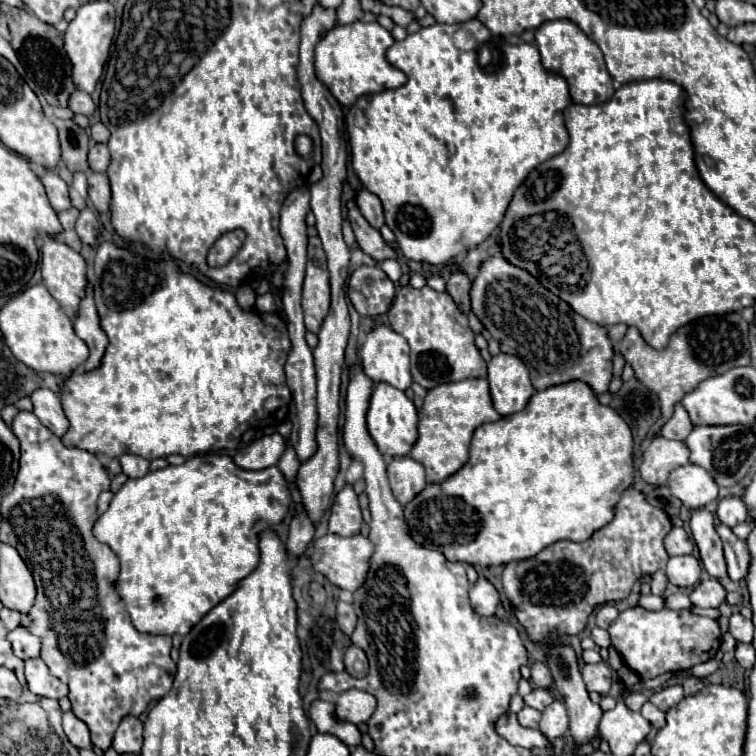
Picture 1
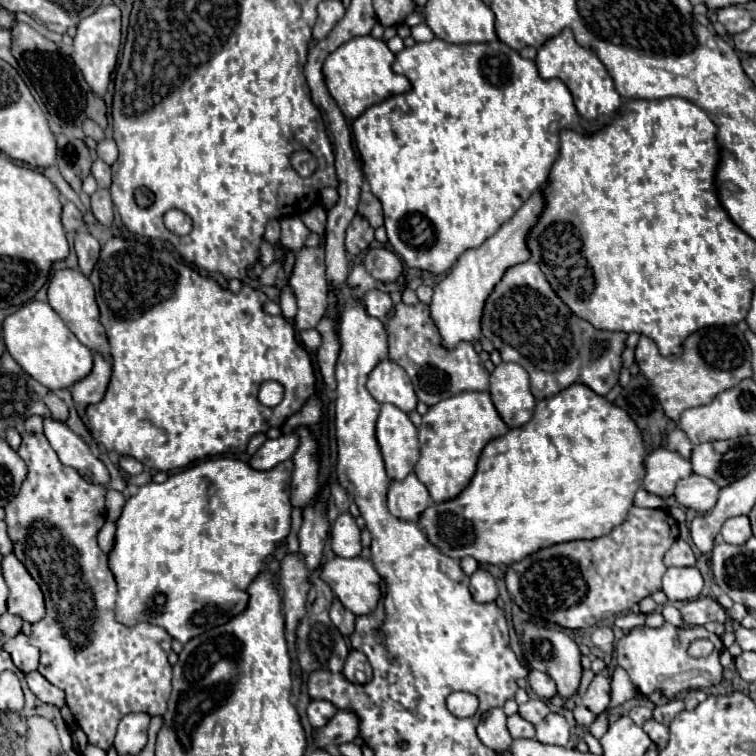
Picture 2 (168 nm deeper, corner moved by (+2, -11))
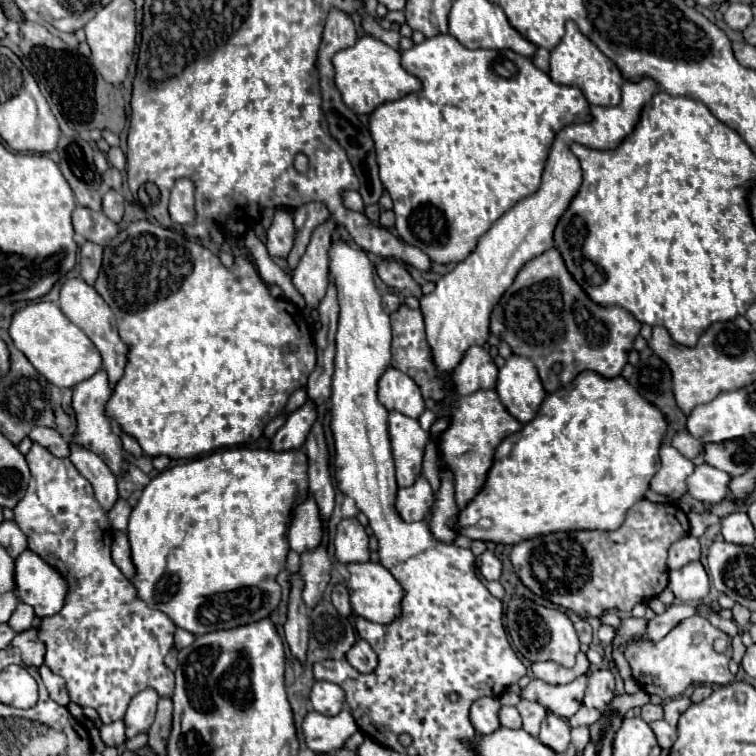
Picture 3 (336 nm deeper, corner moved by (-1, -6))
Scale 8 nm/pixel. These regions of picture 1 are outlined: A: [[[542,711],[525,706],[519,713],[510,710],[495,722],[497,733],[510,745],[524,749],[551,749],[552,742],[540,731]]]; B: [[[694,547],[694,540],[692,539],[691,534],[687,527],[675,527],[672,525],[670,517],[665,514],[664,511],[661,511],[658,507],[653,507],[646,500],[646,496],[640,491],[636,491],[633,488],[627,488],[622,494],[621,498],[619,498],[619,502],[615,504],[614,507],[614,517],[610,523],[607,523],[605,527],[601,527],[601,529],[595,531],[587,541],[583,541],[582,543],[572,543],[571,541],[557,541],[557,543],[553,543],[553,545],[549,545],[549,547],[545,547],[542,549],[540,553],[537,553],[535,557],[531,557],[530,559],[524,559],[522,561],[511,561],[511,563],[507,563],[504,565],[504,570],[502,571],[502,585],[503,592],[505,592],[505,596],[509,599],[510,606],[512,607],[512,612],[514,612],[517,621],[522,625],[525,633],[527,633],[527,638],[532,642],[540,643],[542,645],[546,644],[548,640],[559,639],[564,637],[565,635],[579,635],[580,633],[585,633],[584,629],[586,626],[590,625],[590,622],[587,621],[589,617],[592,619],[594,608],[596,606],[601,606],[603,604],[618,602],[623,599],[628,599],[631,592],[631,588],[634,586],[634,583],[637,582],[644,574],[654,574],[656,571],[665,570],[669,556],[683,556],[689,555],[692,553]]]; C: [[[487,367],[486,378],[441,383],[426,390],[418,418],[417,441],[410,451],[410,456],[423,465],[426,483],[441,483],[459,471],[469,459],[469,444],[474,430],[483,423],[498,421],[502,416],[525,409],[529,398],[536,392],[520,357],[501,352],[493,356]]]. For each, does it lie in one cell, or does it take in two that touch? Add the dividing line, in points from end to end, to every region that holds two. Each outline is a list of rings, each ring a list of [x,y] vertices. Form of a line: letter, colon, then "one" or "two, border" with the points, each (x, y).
A: two, border (516, 713), (517, 719), (524, 726), (539, 730)
B: two, border (674, 526), (663, 539), (664, 548), (670, 555)
C: two, border (486, 377), (492, 406), (501, 416)

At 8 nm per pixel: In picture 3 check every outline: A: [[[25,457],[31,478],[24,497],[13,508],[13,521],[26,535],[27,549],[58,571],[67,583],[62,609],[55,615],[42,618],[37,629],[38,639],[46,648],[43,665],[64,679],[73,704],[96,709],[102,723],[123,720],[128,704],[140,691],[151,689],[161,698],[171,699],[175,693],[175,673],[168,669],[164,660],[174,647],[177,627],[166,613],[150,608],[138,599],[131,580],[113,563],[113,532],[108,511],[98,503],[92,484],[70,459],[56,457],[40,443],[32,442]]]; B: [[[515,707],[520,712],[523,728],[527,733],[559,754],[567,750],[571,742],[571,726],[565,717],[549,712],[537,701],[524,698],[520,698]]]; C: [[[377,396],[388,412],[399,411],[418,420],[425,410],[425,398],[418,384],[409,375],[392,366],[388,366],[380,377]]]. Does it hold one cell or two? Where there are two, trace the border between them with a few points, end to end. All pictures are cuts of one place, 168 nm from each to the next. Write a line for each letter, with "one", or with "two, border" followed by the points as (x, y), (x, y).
A: one
B: two, border (548, 711), (542, 724), (537, 736)
C: one

